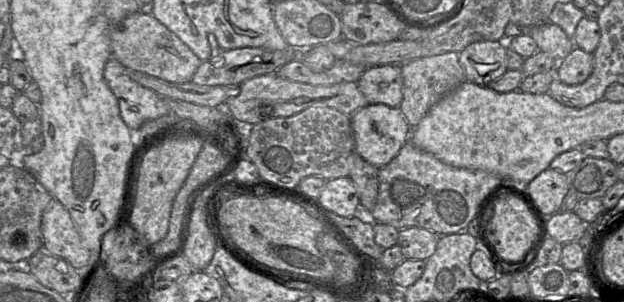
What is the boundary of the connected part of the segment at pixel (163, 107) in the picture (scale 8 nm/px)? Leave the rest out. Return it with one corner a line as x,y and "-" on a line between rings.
111,57
105,65
104,79
117,97
120,116
131,131
137,131
146,121
154,120
170,113
168,99
133,81
127,75
127,68
114,57

